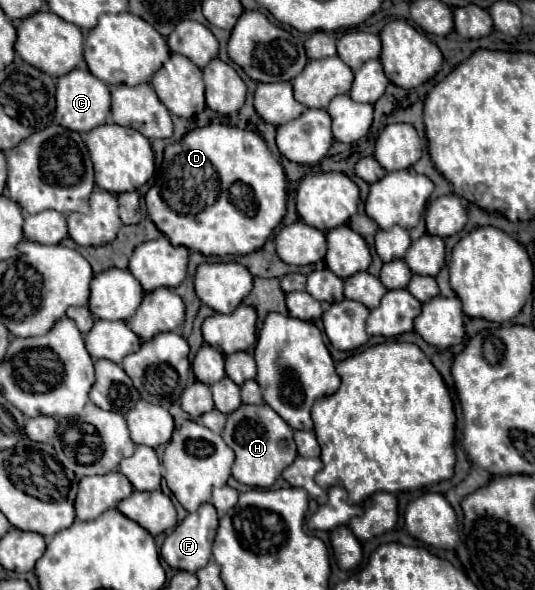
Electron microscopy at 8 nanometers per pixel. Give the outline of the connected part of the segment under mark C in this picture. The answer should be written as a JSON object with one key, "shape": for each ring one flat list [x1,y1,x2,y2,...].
{"shape":[[73,69,67,75,57,79,55,99,57,99,55,121,59,125,63,125,65,129,73,129,77,133,83,133,83,131,95,129,97,125,103,125,111,111,111,93,109,93,107,83,93,77,93,73,81,71,81,69]]}

